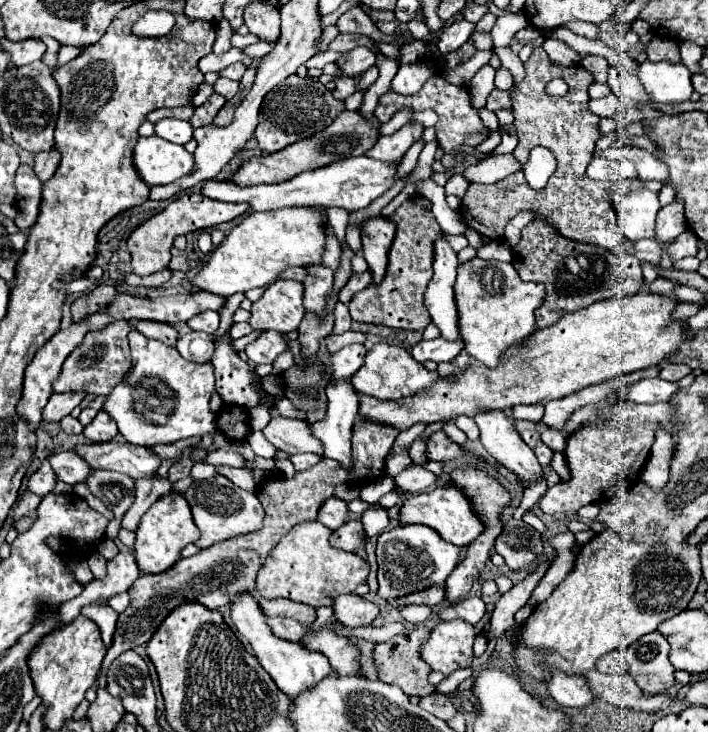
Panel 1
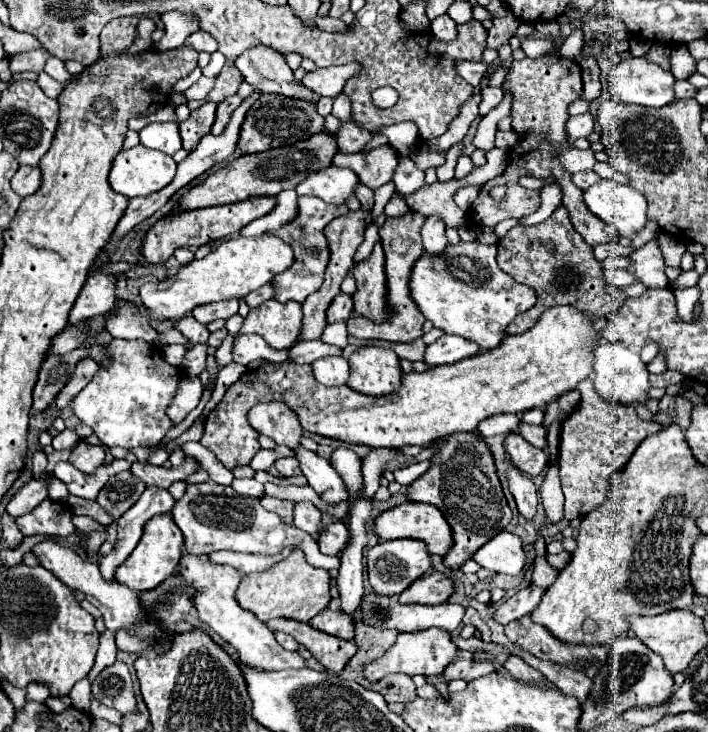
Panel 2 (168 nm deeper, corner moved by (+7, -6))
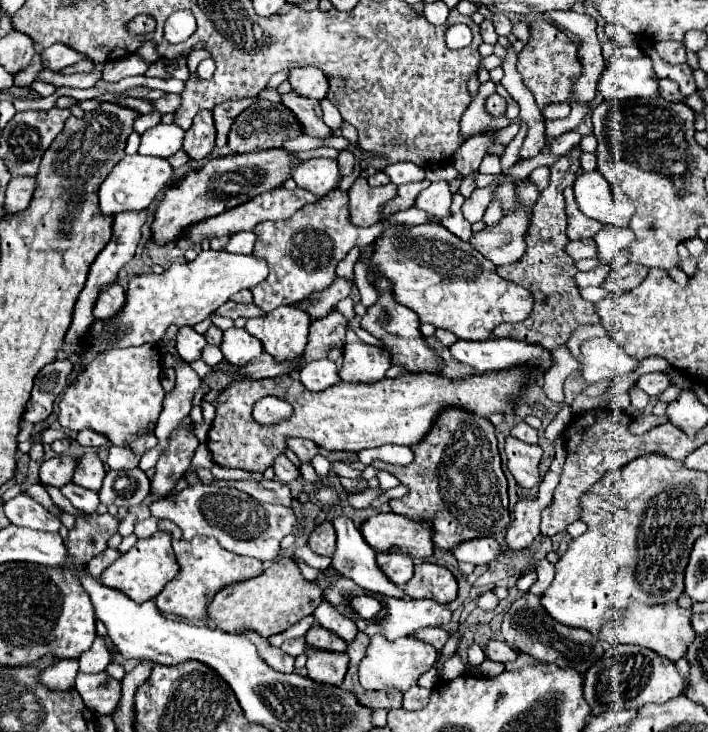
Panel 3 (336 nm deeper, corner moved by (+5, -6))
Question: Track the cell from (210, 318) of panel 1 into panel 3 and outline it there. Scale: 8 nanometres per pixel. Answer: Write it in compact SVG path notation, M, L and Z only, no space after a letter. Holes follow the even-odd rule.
M184 326L176 334L176 352L184 362L194 362L200 358L202 348L206 346L206 340L202 334L194 332L192 328Z

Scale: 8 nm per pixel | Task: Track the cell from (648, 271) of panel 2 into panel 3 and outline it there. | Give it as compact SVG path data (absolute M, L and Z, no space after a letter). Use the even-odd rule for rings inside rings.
M628 262L626 266L622 266L620 270L614 270L608 274L606 282L602 284L602 288L606 288L608 294L622 294L622 292L628 292L628 290L634 290L648 274L648 268L646 266L640 266L640 264L632 264Z

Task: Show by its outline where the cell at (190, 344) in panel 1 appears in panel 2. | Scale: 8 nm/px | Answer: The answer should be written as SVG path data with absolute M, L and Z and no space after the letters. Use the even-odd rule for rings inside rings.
M170 344L170 346L166 346L166 348L162 350L164 360L170 362L172 366L180 366L182 360L184 360L184 356L186 356L186 352L188 352L188 348L182 346L182 344Z

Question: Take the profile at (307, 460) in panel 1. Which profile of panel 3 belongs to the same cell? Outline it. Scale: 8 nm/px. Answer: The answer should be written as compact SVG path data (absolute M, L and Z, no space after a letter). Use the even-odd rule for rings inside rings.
M284 454L274 460L272 468L274 468L276 478L278 478L280 482L284 482L284 484L288 484L288 482L292 482L292 480L298 478L298 470L294 468L294 464L292 464Z

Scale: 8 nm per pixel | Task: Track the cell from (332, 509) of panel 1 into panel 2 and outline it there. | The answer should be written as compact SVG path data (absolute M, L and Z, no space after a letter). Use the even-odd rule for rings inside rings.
M298 502L294 510L294 522L300 530L318 538L322 530L322 512L312 502Z

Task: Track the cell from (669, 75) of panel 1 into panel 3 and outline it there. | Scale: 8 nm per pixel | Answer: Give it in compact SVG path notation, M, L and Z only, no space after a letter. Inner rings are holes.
M614 52L598 78L598 92L604 100L654 98L658 96L658 78L648 56L626 58Z

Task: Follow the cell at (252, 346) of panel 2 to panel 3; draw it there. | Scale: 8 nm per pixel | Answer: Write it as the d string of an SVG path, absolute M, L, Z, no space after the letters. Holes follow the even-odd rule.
M228 328L222 336L220 350L224 354L224 360L236 366L244 366L246 362L264 352L262 344L254 336L250 336L244 328Z

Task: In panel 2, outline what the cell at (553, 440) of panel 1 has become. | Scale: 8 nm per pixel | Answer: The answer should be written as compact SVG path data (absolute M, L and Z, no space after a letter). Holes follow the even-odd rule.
M522 422L520 424L520 436L524 436L524 440L528 440L536 448L546 446L546 430L542 426L530 426L530 424Z

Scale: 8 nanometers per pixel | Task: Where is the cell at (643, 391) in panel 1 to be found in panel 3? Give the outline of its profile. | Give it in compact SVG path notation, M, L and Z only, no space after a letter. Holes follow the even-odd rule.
M610 336L590 338L582 342L580 350L582 350L580 358L582 378L586 382L596 382L602 378L614 380L620 374L632 372L632 368L638 364Z

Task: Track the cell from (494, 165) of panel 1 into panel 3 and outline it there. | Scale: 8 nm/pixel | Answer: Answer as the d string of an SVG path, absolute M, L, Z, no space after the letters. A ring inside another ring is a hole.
M356 178L348 190L350 196L350 220L356 226L372 226L380 220L380 208L396 196L396 186L386 184L372 188L366 178Z

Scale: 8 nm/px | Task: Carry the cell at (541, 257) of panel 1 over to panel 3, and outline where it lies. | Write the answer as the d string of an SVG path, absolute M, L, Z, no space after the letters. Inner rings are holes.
M574 146L566 156L558 158L550 166L550 182L540 192L540 198L534 204L532 226L528 228L528 234L526 234L526 244L528 244L526 254L522 256L520 262L498 268L498 276L502 276L504 280L516 282L522 288L532 292L532 298L534 298L532 314L522 322L496 326L492 330L492 336L500 336L500 338L512 336L518 340L528 340L532 344L540 344L546 350L556 350L570 338L574 328L578 328L580 324L598 324L600 322L600 318L594 312L594 304L586 302L580 296L578 286L574 282L574 274L578 270L574 268L574 260L564 252L564 246L568 244L568 236L566 236L566 212L564 212L562 192L564 192L564 188L574 186L574 180L580 172L580 154L582 154L582 150L578 146Z

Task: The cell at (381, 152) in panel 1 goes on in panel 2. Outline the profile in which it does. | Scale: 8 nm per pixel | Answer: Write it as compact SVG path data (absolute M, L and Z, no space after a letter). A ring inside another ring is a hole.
M384 144L368 152L354 152L354 154L338 152L332 162L334 166L352 168L362 184L376 190L378 186L392 180L394 170L398 166L398 158L400 158L398 150L390 144Z

